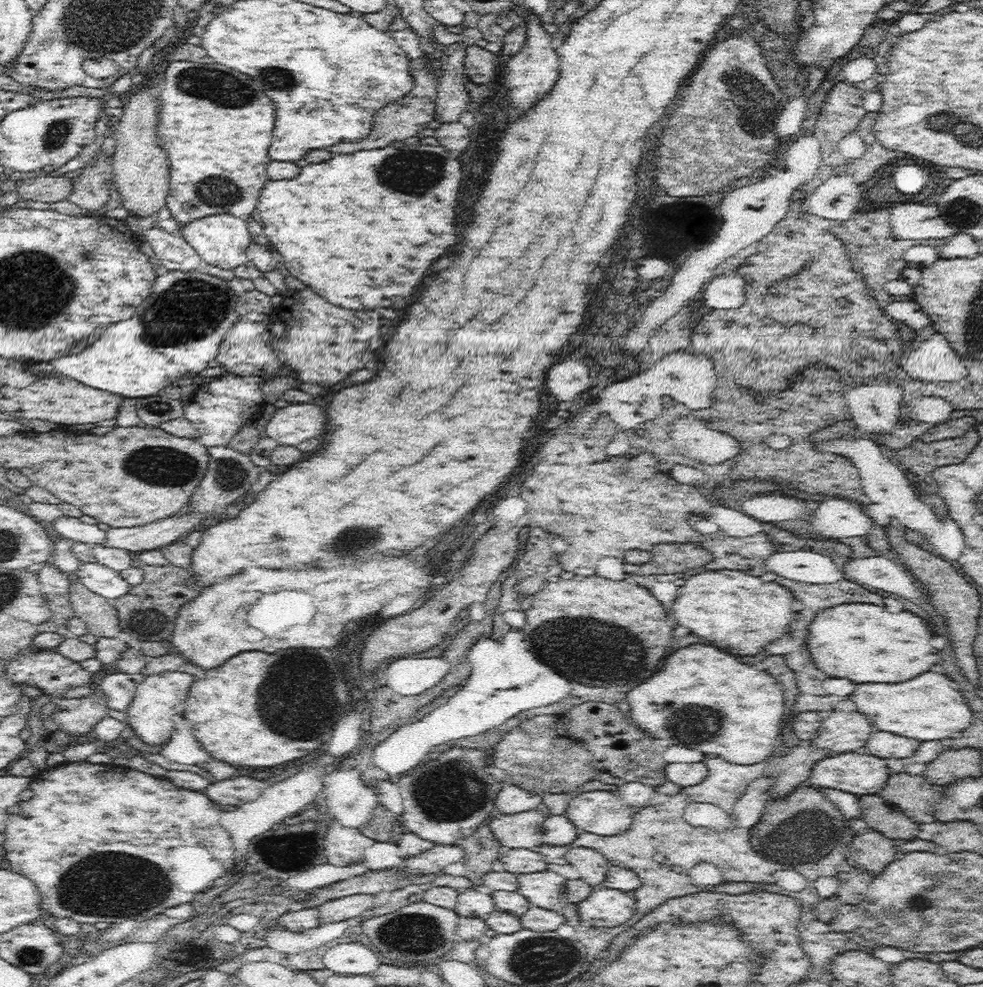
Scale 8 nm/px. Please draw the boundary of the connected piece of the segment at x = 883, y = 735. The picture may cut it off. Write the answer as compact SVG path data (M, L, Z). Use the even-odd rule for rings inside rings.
M874 732L866 742L866 752L878 758L904 758L912 756L920 742L916 738L902 738L890 732Z

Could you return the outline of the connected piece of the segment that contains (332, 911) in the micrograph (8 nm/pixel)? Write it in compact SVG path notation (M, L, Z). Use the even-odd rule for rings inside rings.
M352 894L340 899L322 903L317 907L319 912L319 924L328 922L342 922L354 916L360 916L364 910L372 906L374 896L364 894Z

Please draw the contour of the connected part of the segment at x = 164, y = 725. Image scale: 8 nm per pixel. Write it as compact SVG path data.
M180 671L145 676L136 689L132 704L126 710L127 725L146 744L161 745L165 743L171 737L175 727L173 716L176 712L180 712L180 707L187 700L189 688L195 680L194 675Z

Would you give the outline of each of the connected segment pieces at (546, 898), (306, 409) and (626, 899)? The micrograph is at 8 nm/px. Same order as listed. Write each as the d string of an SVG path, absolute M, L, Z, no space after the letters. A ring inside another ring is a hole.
M530 872L517 874L517 892L536 907L559 909L564 903L566 878L556 872Z
M290 403L276 409L263 433L279 445L297 446L301 442L320 436L326 424L326 414L316 404Z
M594 888L589 898L578 905L579 920L589 922L590 926L615 927L626 922L636 912L636 900L630 892L623 892L614 888Z

